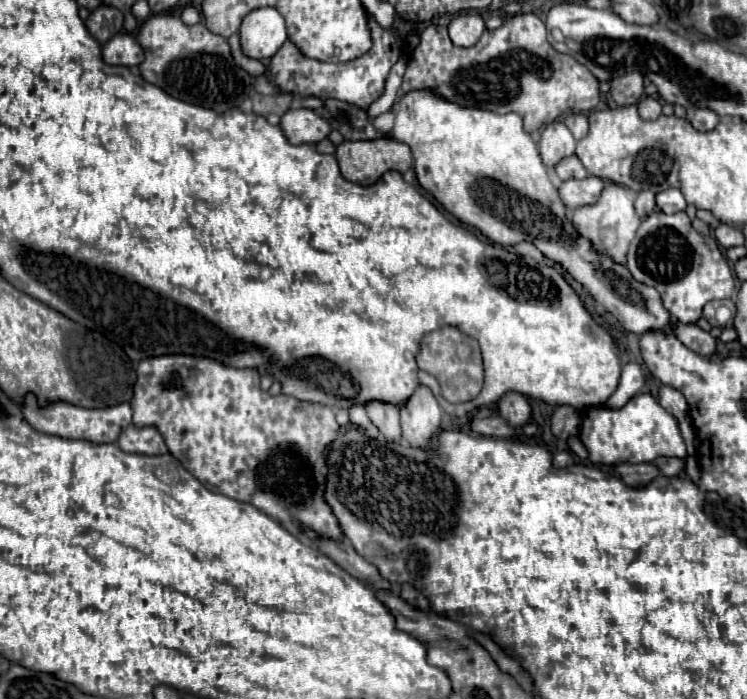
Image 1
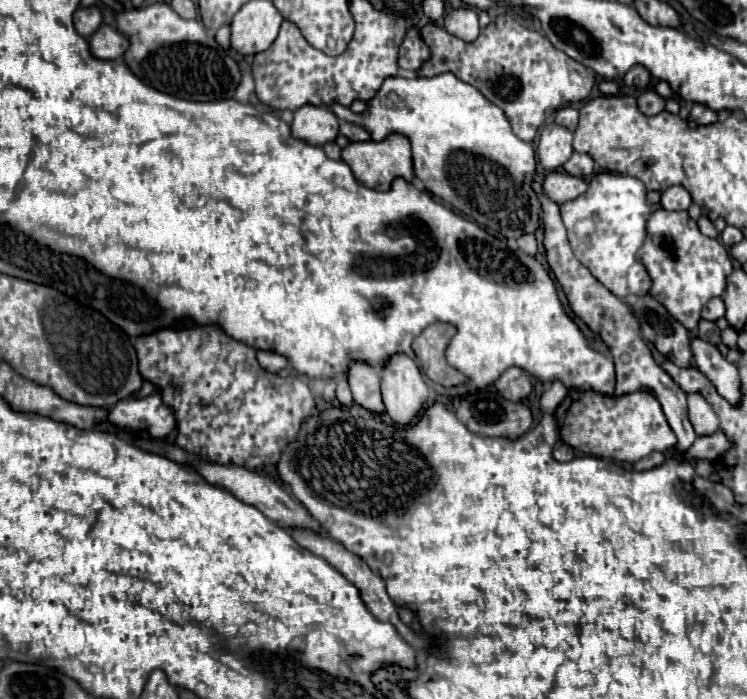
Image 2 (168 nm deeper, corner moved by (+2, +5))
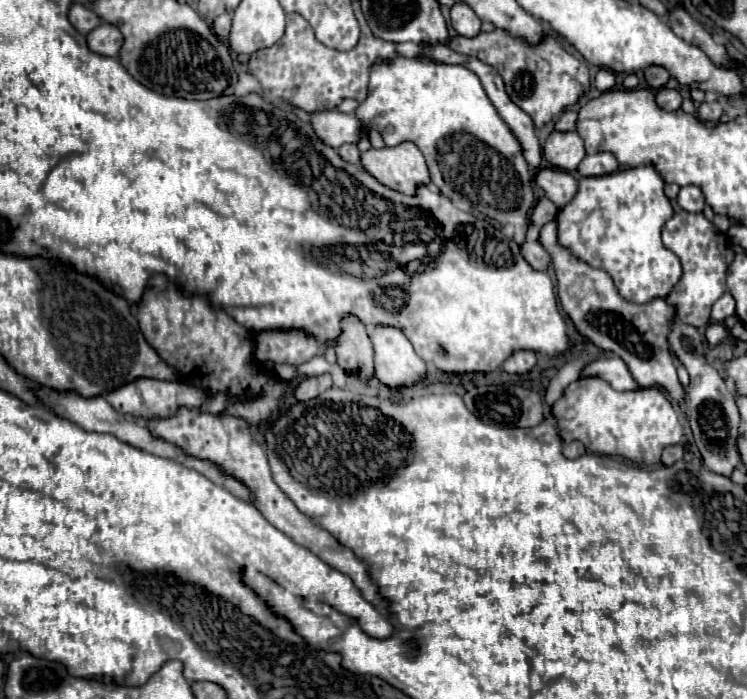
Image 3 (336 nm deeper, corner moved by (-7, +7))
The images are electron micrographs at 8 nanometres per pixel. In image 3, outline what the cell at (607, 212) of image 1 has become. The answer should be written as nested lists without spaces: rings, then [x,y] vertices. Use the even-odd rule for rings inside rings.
[[[652,164],[624,168],[604,176],[578,178],[574,200],[556,214],[558,238],[560,246],[568,246],[588,266],[606,270],[622,298],[644,304],[654,298],[666,298],[682,274],[680,258],[660,238],[672,214],[674,208],[664,194],[664,180]]]

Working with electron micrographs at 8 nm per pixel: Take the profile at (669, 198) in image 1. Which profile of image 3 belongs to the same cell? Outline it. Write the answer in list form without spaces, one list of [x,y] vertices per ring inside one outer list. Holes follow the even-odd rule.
[[[684,186],[680,188],[680,194],[678,194],[678,206],[686,212],[702,212],[704,210],[704,194],[698,186]]]

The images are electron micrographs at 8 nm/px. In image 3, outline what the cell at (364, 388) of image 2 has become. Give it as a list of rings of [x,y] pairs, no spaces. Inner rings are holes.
[[[352,314],[340,322],[340,336],[336,340],[338,364],[348,372],[350,378],[368,380],[374,376],[374,348],[368,336],[368,328]]]

